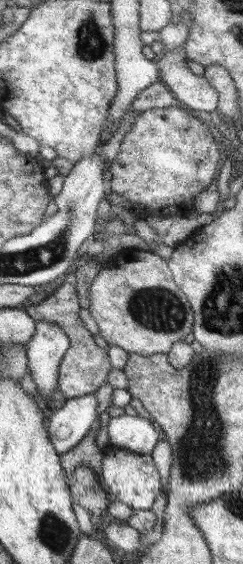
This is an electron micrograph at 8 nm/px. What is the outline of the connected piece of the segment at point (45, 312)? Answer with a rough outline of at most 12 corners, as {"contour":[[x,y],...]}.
{"contour":[[64,281],[36,322],[60,327],[71,345],[56,382],[64,398],[94,394],[112,371],[108,350],[80,318],[80,290]]}

